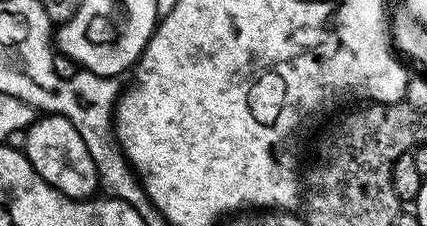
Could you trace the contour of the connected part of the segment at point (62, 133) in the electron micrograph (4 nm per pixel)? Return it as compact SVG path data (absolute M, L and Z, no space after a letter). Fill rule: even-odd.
M45 113L37 117L36 121L26 131L26 148L24 155L30 160L34 172L46 180L46 184L53 186L59 194L77 200L88 200L97 193L100 177L96 174L94 160L74 124L66 120L61 114Z

